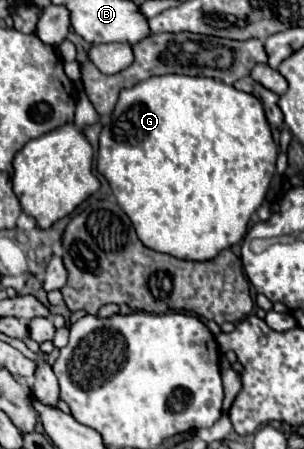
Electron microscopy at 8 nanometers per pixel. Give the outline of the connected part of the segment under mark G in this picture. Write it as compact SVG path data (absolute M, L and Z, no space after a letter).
M152 76L150 80L144 80L142 84L136 84L134 88L128 88L128 90L120 92L118 104L112 112L112 122L108 126L104 126L102 134L100 134L98 172L104 174L106 180L110 182L110 188L112 188L116 200L118 200L120 208L126 212L126 216L130 216L130 220L134 224L134 230L138 232L138 238L142 240L142 244L146 244L146 248L170 254L170 256L180 258L180 260L204 262L204 260L212 260L222 250L238 244L244 238L252 214L262 206L262 202L266 198L270 180L272 180L274 170L276 170L276 156L278 156L278 148L274 144L272 130L266 122L262 104L256 96L240 92L234 86L228 86L228 84L222 84L220 80L210 80L210 78Z

